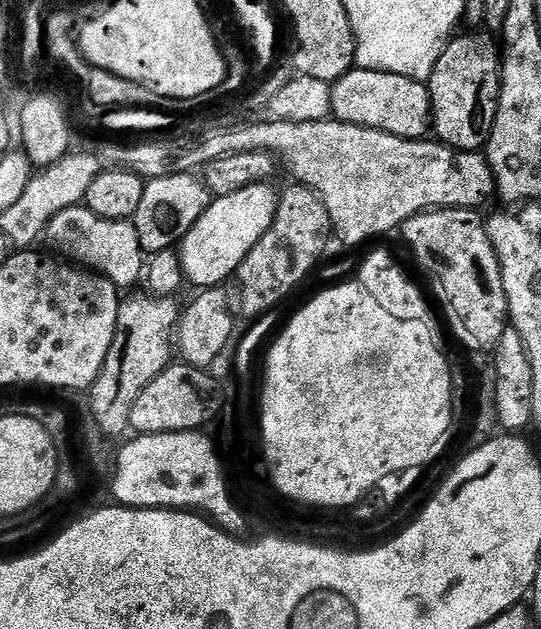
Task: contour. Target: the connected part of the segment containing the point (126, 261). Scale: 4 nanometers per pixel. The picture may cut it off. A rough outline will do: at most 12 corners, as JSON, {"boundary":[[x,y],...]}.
{"boundary":[[87,207],[57,215],[46,237],[117,287],[145,272],[132,221]]}

